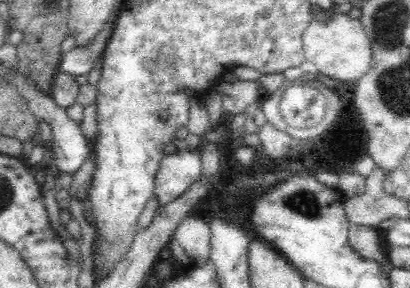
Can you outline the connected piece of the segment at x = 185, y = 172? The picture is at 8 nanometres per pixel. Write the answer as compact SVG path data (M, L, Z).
M177 149L165 154L155 174L154 195L159 205L165 205L182 196L200 177L201 169L199 149Z

